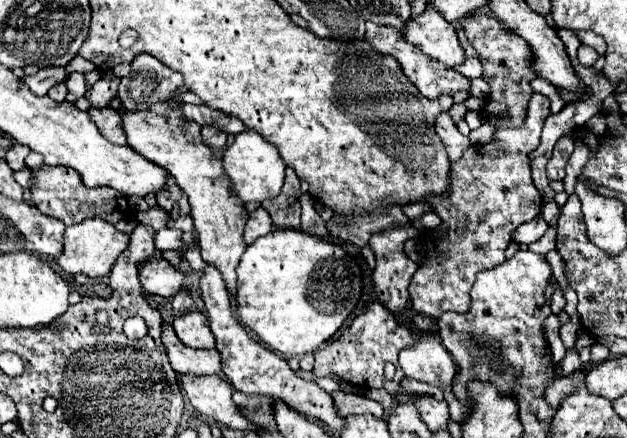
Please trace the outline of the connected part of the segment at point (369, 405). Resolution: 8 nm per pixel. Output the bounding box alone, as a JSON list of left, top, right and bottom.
[332,390,384,418]

